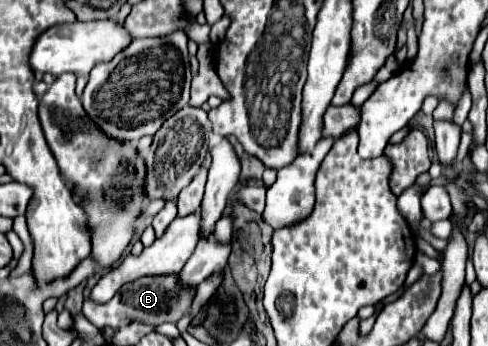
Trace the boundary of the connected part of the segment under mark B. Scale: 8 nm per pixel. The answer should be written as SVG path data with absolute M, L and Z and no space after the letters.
M174 273L174 275L144 275L136 281L122 285L122 289L114 295L114 299L102 307L94 307L94 303L90 303L86 299L82 313L98 329L104 329L104 327L120 329L120 327L130 325L132 321L140 321L140 323L158 327L162 323L178 323L190 311L194 297L196 297L196 287L188 287L188 285L184 287L180 283L178 273Z

